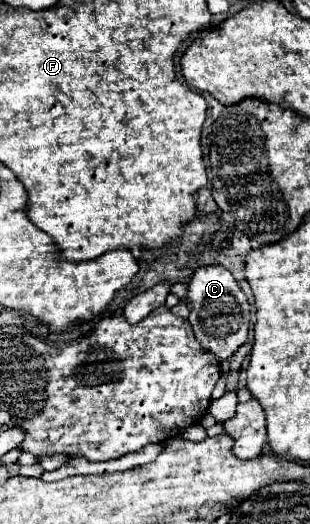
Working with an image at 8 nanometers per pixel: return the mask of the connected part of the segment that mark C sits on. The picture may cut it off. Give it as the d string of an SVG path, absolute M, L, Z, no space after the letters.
M203 266L197 268L189 282L187 306L191 310L189 322L193 326L195 338L207 350L211 350L219 360L227 360L237 352L239 346L247 340L251 324L251 306L247 296L239 288L239 282L223 266Z

